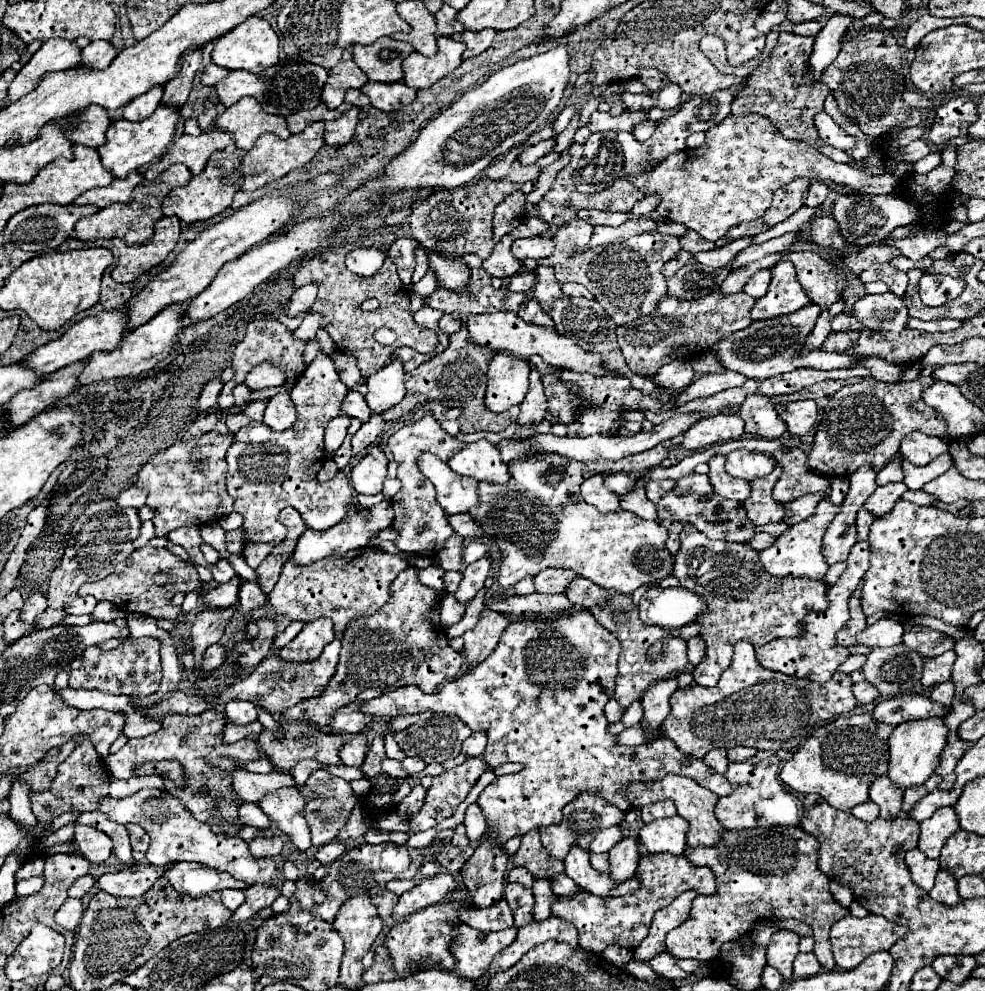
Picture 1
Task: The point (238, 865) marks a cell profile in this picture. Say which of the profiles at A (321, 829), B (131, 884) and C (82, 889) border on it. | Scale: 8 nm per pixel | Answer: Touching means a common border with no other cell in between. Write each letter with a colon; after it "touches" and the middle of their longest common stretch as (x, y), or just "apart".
A: apart
B: touches (154, 865)
C: apart

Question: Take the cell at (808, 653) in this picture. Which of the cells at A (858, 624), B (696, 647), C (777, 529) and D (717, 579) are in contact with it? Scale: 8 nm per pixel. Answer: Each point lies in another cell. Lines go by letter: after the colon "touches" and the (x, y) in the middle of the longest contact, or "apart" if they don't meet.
A: touches (848, 609)
B: apart
C: apart
D: touches (804, 623)

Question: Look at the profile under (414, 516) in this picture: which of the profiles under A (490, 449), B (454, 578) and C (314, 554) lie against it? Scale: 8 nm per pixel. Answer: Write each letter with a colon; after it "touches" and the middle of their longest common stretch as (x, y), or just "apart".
A: touches (456, 452)
B: apart
C: touches (393, 512)

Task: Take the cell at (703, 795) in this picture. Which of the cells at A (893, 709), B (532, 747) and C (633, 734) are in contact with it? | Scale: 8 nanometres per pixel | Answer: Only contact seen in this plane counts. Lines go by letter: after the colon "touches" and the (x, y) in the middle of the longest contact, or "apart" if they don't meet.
A: apart
B: touches (680, 775)
C: apart

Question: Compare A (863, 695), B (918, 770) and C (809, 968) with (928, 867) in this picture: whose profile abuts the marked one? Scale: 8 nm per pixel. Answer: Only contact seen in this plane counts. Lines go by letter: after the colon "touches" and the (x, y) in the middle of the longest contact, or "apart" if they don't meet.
A: apart
B: apart
C: apart

